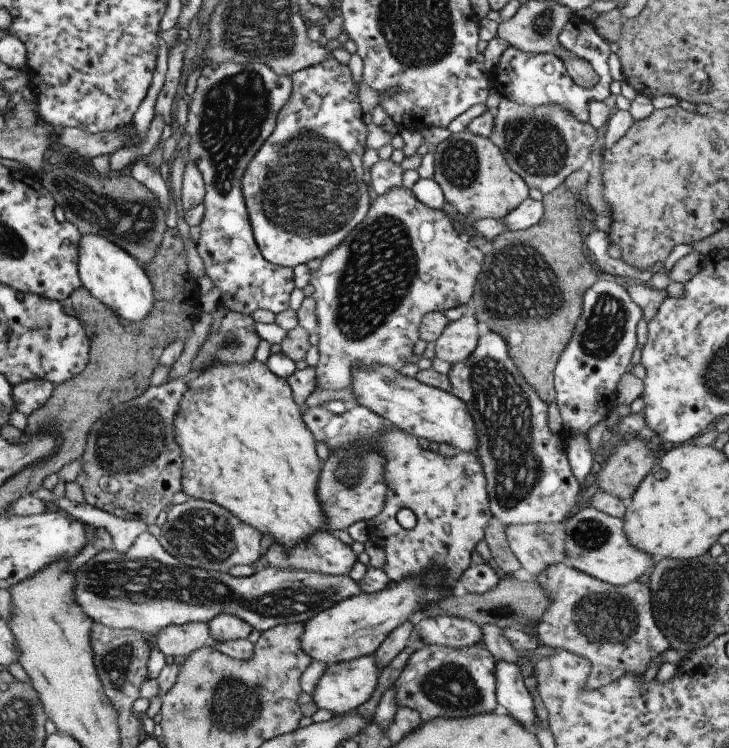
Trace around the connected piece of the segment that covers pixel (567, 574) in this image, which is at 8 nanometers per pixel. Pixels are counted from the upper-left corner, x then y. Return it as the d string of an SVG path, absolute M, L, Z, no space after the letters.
M563 562L549 566L545 572L536 577L536 581L547 590L553 598L549 610L543 614L543 620L537 626L537 636L543 645L560 647L575 653L575 656L590 660L590 672L587 675L587 688L605 687L613 680L622 676L642 676L651 662L657 662L660 667L663 661L660 656L669 649L669 642L659 632L651 614L651 598L647 586L633 580L629 584L612 585Z

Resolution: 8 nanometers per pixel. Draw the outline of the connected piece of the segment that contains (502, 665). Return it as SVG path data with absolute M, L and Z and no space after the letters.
M499 660L497 664L497 689L499 704L506 708L519 724L533 729L537 722L535 702L527 690L525 678L515 662Z

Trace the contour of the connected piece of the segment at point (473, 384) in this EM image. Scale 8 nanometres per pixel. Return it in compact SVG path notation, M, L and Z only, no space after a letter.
M484 329L480 334L479 344L474 354L469 356L469 359L463 360L463 362L451 365L448 375L451 384L453 384L453 390L451 390L451 392L455 393L455 396L458 396L467 404L470 408L471 416L474 416L475 419L475 428L477 428L479 437L479 450L477 450L477 455L482 460L483 468L486 471L487 488L490 493L490 507L495 518L499 518L506 526L527 523L564 523L570 517L569 514L571 514L571 510L575 508L575 504L577 504L577 477L573 474L573 468L571 468L565 431L553 434L553 432L549 430L549 414L547 414L549 404L547 404L547 400L544 401L542 397L539 396L538 392L535 392L535 388L527 382L526 377L523 376L518 365L515 364L515 361L511 358L510 345L507 344L506 338L499 332Z

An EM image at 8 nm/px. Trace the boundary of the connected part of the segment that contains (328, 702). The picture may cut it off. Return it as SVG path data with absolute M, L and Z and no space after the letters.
M375 655L331 664L327 668L326 674L323 674L323 678L319 680L315 694L311 694L311 696L317 703L317 708L330 711L332 716L345 714L349 710L361 707L374 695L379 684L379 676L383 672L384 670L379 666L378 657Z

